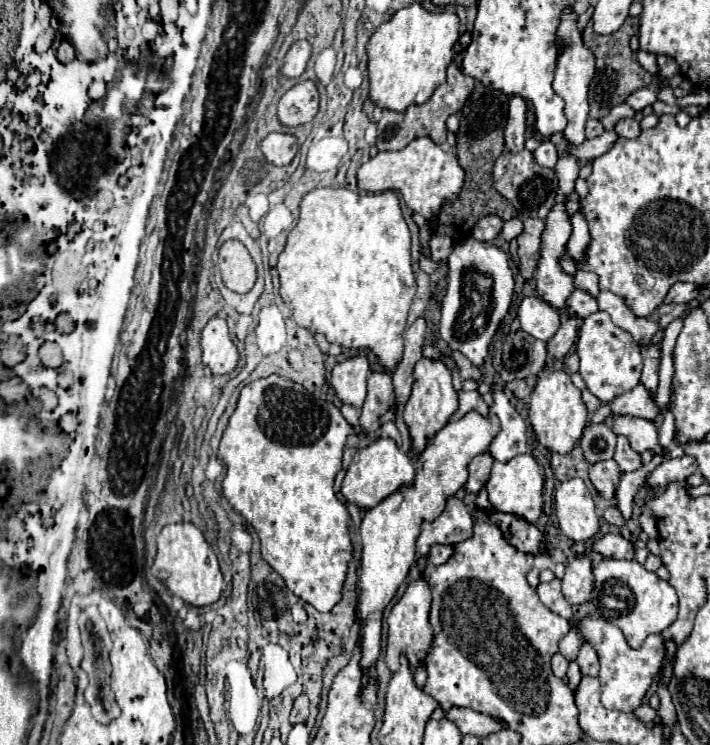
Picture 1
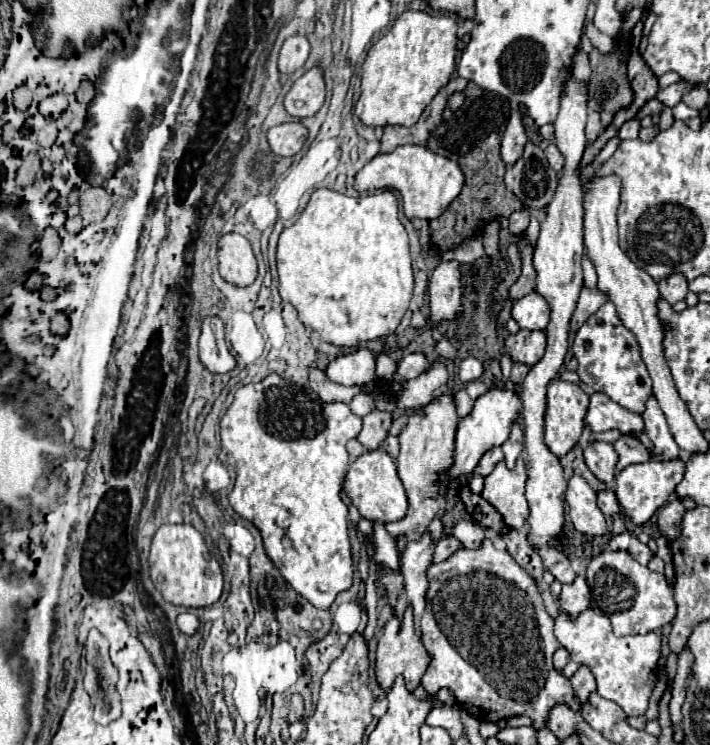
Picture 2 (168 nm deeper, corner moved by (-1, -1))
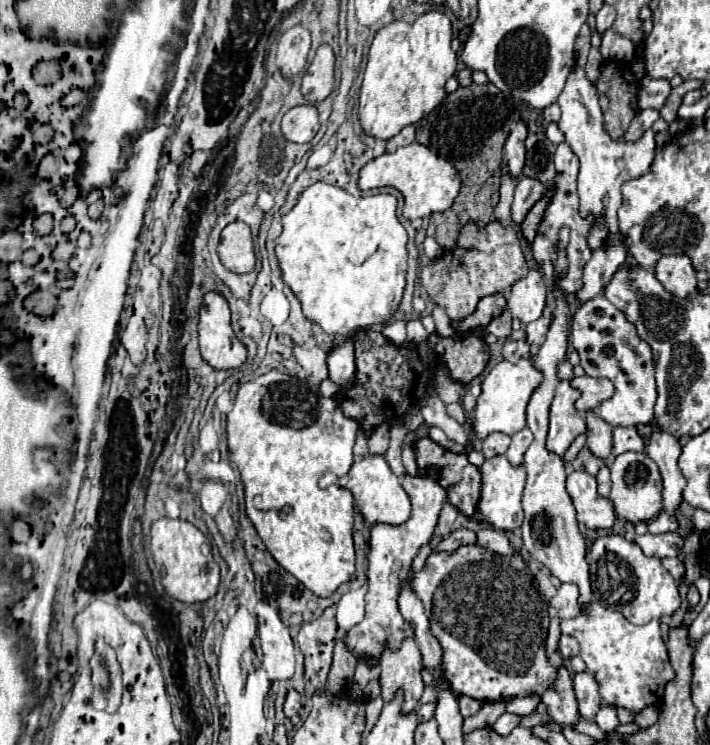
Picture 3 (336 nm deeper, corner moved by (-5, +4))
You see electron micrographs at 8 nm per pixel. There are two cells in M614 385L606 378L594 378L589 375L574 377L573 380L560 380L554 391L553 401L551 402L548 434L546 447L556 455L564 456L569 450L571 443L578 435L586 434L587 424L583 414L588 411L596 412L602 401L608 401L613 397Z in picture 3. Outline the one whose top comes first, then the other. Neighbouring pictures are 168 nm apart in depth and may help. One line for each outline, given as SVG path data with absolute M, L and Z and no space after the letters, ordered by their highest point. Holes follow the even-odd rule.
M585 374L574 377L570 383L581 393L581 397L575 403L575 408L582 415L588 411L596 412L602 401L608 401L614 394L614 385L606 378L594 378Z
M560 380L551 402L546 447L564 456L578 435L586 434L585 418L575 408L581 393L566 380Z

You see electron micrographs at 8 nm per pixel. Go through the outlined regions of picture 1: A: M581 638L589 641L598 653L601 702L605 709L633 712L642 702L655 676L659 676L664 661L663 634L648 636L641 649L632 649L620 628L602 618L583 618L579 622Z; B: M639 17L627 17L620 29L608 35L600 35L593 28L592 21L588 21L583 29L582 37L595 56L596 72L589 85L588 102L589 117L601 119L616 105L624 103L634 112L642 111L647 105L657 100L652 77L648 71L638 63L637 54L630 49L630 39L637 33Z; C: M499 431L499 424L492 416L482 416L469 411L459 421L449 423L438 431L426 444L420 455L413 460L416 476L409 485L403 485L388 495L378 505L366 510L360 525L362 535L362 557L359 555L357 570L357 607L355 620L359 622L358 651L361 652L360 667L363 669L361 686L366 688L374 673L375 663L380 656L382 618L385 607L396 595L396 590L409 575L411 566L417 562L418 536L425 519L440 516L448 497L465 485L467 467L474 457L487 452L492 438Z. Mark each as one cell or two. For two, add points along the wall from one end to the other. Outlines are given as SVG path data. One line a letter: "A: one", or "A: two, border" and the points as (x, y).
A: one
B: two, border (652, 86), (644, 86), (630, 92), (624, 98), (624, 102)
C: one

